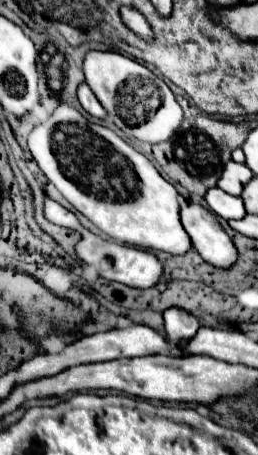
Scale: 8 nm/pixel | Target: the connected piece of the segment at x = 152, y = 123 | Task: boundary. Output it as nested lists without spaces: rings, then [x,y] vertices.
[[[89,51],[83,61],[83,73],[87,85],[111,115],[113,123],[123,131],[123,135],[153,145],[169,141],[179,133],[183,123],[181,105],[177,103],[167,83],[143,63],[113,51]]]

